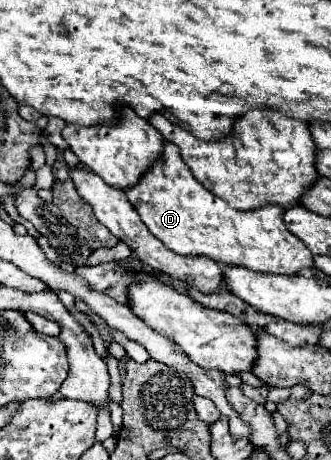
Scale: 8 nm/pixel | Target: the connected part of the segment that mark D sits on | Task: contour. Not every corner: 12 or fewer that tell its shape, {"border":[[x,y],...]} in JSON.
{"border":[[179,148],[127,198],[181,256],[265,274],[313,268],[271,204],[251,212],[195,180]]}

